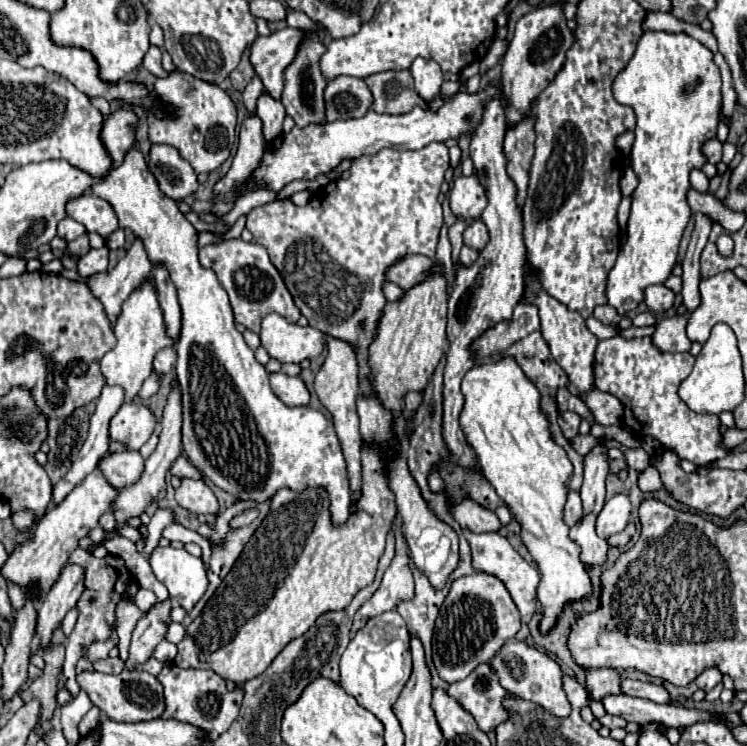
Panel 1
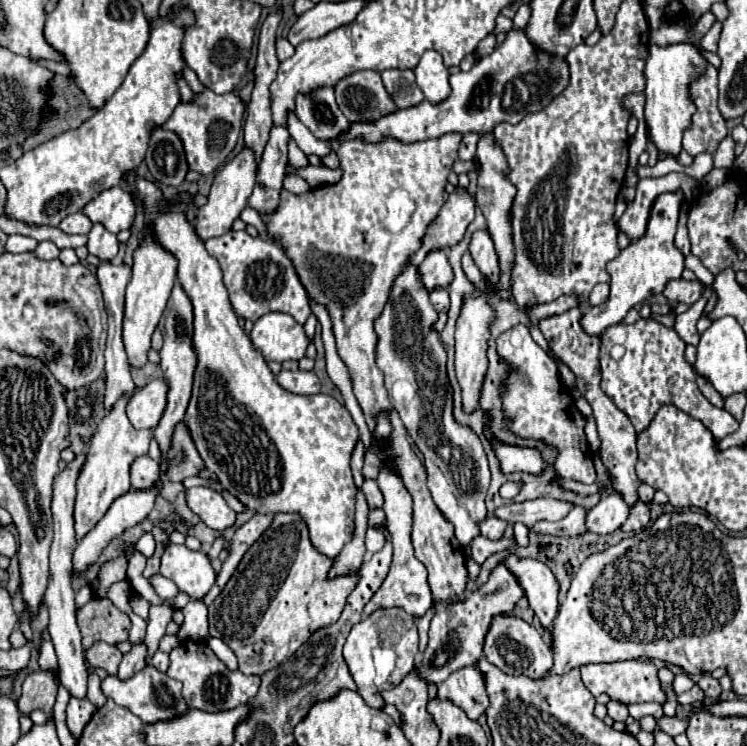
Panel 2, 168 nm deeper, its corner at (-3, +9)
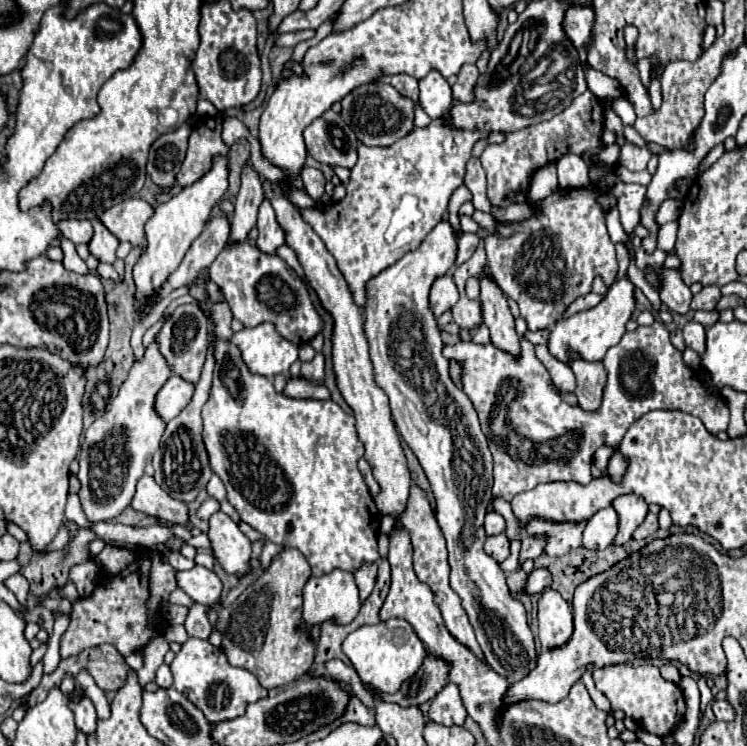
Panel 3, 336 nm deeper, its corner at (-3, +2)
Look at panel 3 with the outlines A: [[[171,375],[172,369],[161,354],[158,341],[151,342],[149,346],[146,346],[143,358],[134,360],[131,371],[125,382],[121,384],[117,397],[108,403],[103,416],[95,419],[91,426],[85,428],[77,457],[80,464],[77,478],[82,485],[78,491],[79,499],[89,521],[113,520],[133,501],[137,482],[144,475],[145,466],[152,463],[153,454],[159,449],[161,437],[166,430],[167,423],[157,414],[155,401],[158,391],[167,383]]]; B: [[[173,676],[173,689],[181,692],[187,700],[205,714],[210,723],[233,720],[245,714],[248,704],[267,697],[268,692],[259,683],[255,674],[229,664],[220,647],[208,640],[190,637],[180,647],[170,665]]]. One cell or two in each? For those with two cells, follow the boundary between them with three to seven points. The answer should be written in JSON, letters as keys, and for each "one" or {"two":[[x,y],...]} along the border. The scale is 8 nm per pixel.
{"A":"one","B":"one"}

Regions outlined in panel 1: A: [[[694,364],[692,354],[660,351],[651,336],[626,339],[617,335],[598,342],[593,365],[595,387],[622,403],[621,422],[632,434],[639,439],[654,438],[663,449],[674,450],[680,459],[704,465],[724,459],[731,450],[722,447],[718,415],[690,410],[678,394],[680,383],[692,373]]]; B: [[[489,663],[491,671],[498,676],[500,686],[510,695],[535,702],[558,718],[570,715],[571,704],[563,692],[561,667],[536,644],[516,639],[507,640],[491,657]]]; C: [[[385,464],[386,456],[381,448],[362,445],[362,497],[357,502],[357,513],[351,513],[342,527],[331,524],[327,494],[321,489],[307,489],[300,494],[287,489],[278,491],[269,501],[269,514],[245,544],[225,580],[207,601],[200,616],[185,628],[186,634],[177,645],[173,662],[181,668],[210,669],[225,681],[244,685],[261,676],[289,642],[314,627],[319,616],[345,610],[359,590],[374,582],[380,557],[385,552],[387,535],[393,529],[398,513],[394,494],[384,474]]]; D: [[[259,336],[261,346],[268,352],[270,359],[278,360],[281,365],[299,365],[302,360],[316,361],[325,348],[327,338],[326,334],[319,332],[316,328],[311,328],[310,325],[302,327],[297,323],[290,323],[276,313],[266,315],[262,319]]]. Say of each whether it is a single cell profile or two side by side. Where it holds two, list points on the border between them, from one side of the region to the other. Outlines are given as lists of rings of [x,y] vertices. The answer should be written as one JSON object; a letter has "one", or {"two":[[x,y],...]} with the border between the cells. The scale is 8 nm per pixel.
{"A":"one","B":"one","C":"one","D":"one"}

